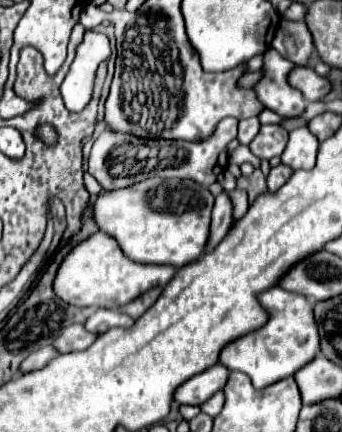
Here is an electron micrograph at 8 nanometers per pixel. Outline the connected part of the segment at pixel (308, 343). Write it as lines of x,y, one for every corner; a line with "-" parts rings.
276,286
274,290
266,290
260,302
266,306
266,310
270,310
270,322
258,332
250,332
244,338
230,342
220,352
220,364
224,364
228,370
248,374
254,388
266,388
278,380
294,376
320,352
318,322
314,320
314,306
306,296

